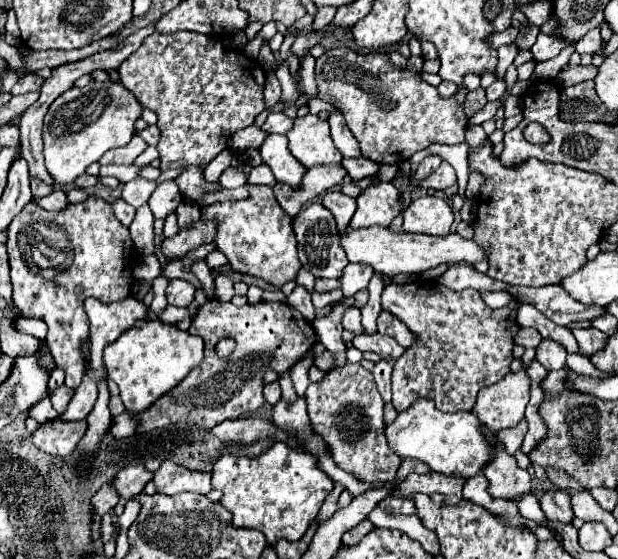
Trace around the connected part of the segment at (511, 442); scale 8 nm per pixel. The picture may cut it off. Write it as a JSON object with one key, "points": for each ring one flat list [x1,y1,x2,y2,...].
{"points":[[522,420,518,426,514,426,514,428,506,428,506,430,502,430,502,432,498,434,500,440,502,440,502,444,506,446,508,454,514,454,514,452,520,448,526,430,528,430,528,422]]}

